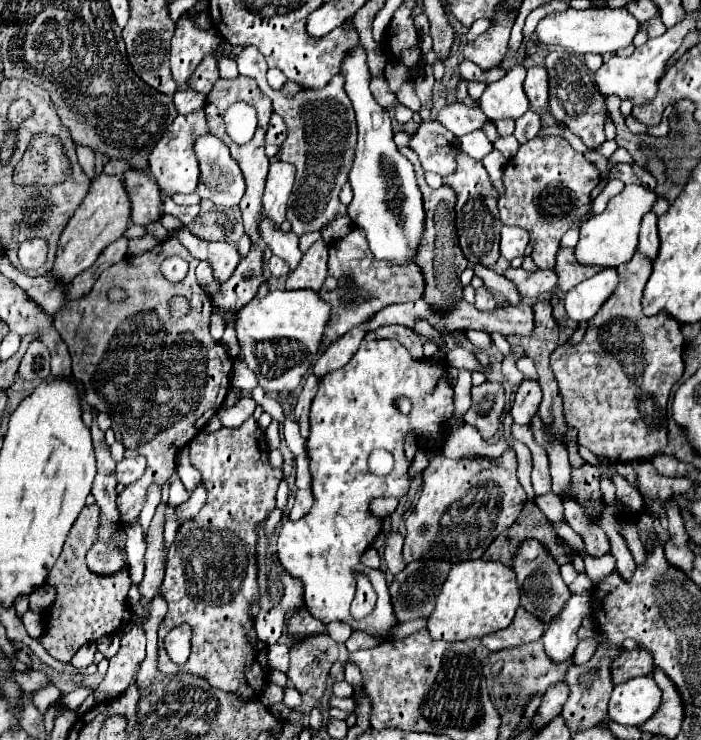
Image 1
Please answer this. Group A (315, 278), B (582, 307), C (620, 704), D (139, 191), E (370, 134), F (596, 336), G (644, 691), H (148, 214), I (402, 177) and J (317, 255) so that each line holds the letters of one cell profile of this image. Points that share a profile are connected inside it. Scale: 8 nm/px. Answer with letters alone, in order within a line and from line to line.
A J
B
C G
D H
E I
F

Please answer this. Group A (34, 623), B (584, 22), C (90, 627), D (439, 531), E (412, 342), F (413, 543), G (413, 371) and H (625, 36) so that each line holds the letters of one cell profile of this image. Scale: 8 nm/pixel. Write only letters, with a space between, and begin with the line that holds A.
A
B H
C
D F
E
G

